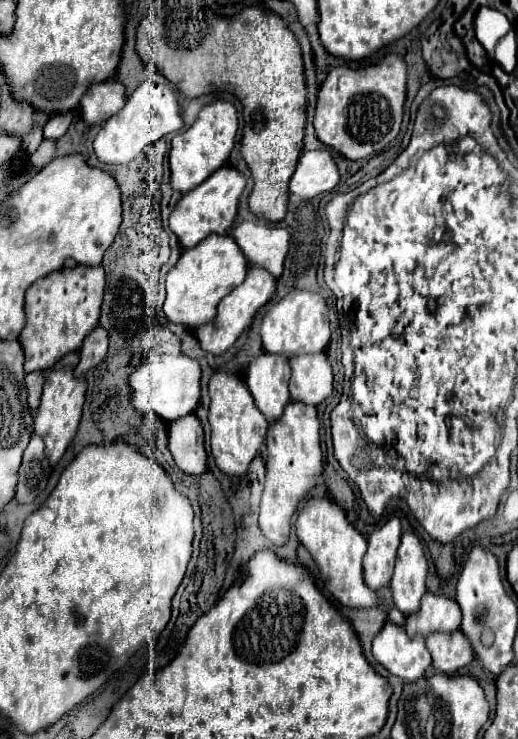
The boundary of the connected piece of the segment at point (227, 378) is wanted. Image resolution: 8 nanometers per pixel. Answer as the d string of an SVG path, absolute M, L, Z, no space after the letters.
M227 372L213 374L209 378L209 396L211 396L211 408L209 408L211 452L215 456L215 462L219 470L225 472L227 476L245 474L249 462L257 456L263 444L269 422L255 406L245 382L235 374L227 374Z

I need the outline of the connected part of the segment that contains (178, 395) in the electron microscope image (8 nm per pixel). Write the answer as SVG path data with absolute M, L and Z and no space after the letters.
M149 356L129 378L133 390L131 404L141 412L155 412L165 422L175 422L187 414L193 414L199 406L199 380L201 368L197 360L187 356Z

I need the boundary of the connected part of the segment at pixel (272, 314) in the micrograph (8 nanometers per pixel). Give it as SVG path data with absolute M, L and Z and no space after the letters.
M291 290L283 300L273 304L263 316L261 324L263 348L271 354L287 354L287 356L323 352L331 338L329 322L325 322L325 316L327 316L327 304L321 294L307 290Z

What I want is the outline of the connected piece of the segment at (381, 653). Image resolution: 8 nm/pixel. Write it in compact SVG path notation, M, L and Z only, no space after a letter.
M387 622L373 638L373 656L393 676L403 678L405 682L423 678L425 670L431 666L431 654L425 648L425 638L409 638L403 626L393 622Z

